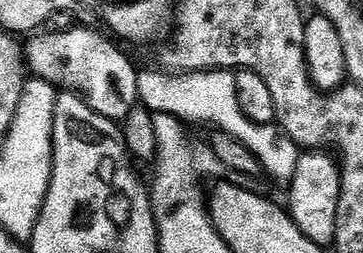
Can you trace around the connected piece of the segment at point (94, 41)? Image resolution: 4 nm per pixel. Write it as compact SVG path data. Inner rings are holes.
M74 27L66 33L46 33L34 36L27 51L28 72L38 81L45 81L61 91L68 91L87 102L91 111L114 123L125 120L129 110L138 104L138 70L112 45L104 32Z

